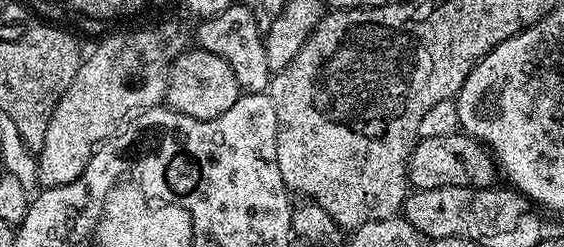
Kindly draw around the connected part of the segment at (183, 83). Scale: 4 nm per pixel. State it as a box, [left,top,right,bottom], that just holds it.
[166,47,241,121]

